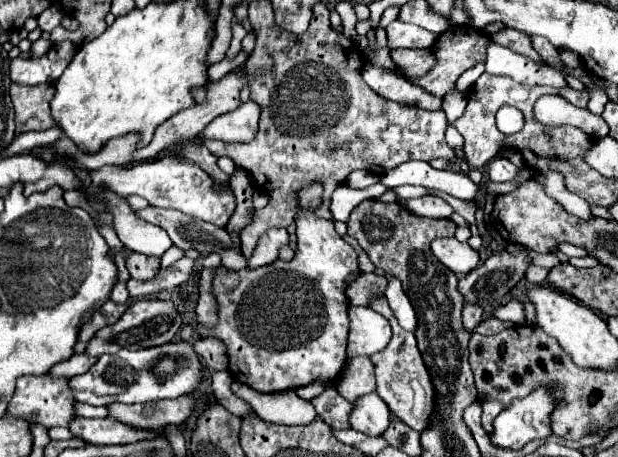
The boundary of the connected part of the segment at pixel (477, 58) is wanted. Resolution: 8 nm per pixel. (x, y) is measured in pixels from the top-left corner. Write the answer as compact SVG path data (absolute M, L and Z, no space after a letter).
M453 25L449 27L445 33L441 33L435 41L435 45L431 47L433 55L437 57L437 65L425 75L425 77L419 77L419 79L411 79L413 83L421 85L425 91L437 95L437 97L443 97L447 91L453 89L455 81L459 79L459 75L467 69L471 69L473 65L485 61L487 57L487 47L491 45L491 37L485 33L485 31L479 31L479 29L473 29L469 25Z

